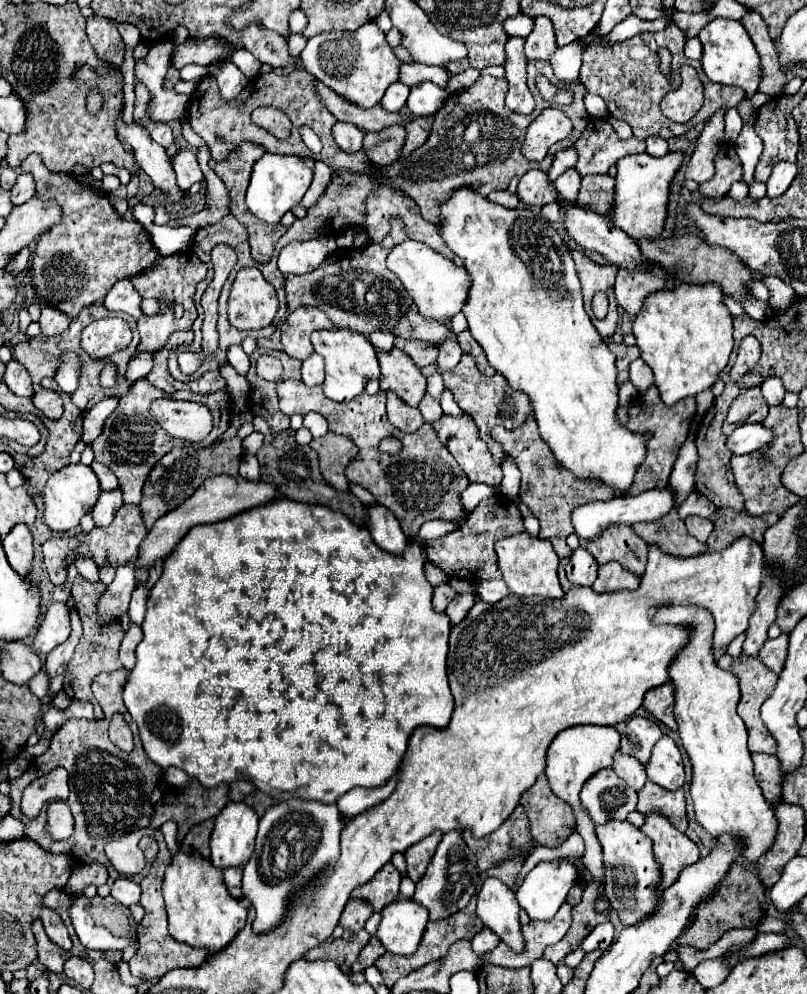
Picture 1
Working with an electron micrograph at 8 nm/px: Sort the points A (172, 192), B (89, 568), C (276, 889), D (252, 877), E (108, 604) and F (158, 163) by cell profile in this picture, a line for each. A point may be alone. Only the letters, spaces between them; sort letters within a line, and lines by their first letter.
A F
B
C D
E

